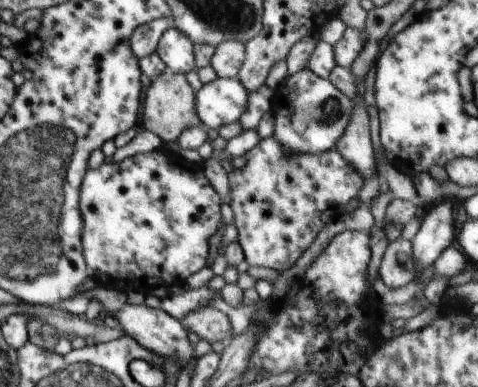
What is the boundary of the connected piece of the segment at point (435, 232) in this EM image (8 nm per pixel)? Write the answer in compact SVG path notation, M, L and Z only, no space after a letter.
M442 199L427 211L419 232L414 236L413 259L421 272L450 245L456 243L451 199Z

